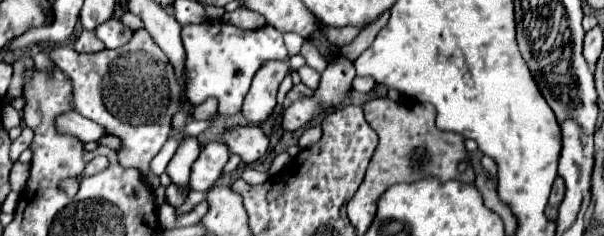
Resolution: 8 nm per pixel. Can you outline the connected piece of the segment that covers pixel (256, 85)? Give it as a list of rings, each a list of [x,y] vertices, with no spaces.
[[[265,62],[251,84],[251,90],[247,92],[247,98],[243,102],[243,116],[251,124],[265,122],[277,104],[277,88],[281,80],[287,74],[285,62]]]

